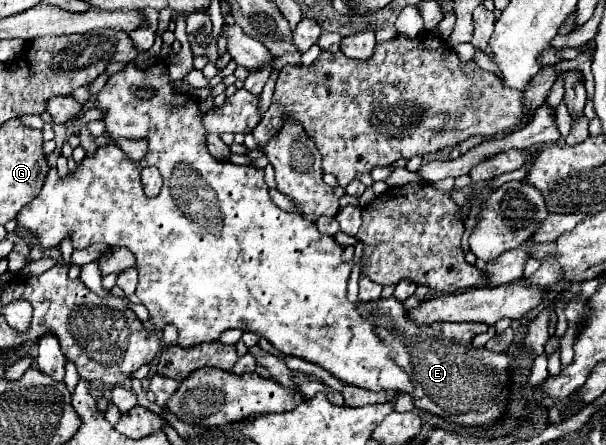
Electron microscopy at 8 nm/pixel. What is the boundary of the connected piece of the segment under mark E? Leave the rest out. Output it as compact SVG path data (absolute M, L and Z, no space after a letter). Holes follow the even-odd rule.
M156 62L154 66L142 70L138 68L136 64L128 64L124 70L112 74L106 82L106 86L96 94L96 102L94 102L94 108L102 110L104 112L104 126L106 126L106 134L108 138L148 138L150 146L148 146L148 154L144 158L144 162L136 164L136 162L130 162L126 158L126 154L114 144L114 140L110 140L106 146L102 148L96 148L96 154L94 156L84 156L84 160L76 166L74 172L68 172L66 176L58 176L56 174L56 168L50 166L48 170L48 176L46 176L46 182L44 182L44 188L40 192L40 196L36 196L36 200L32 200L28 206L24 206L24 210L20 214L16 214L16 222L20 228L28 230L38 242L42 248L50 250L50 248L56 248L60 246L60 242L64 238L70 238L72 240L72 246L78 250L78 248L86 248L90 244L106 244L106 246L124 246L128 248L134 258L136 258L136 266L138 266L138 274L140 274L140 282L138 282L138 288L136 288L136 296L140 298L140 302L150 310L150 320L156 328L164 328L168 322L174 322L178 326L178 344L180 346L194 346L194 344L200 344L200 342L212 342L212 340L218 340L220 334L228 328L240 328L240 330L250 330L266 340L270 340L282 354L288 354L288 356L298 356L298 358L304 358L308 362L314 362L322 368L326 368L328 372L332 372L336 378L340 378L342 382L346 384L354 384L354 386L360 386L360 388L366 388L366 390L394 390L394 392L408 392L414 396L414 404L416 408L422 408L426 412L432 412L432 414L438 414L438 416L444 416L452 422L456 422L458 426L484 426L484 424L492 424L500 418L500 414L504 412L504 406L506 406L506 400L508 400L508 364L510 364L510 358L506 354L498 354L498 352L490 352L490 350L476 350L472 348L472 336L476 334L482 334L488 330L488 324L450 324L450 322L436 322L432 326L418 326L414 322L410 322L406 318L406 310L402 306L402 302L398 301L394 296L387 299L380 298L372 304L352 304L348 302L346 298L346 282L348 282L348 276L352 272L352 266L354 262L342 262L342 254L344 254L344 246L340 246L336 242L334 236L326 236L326 234L320 234L318 228L314 226L312 220L308 220L306 216L300 216L296 212L284 212L280 210L270 194L268 194L268 184L264 182L264 170L260 168L254 168L254 166L238 166L238 164L233 164L230 161L218 161L212 158L212 154L208 152L208 146L206 146L206 136L208 134L224 134L224 133L251 133L254 126L260 122L260 112L258 112L258 98L256 96L250 96L244 88L240 88L234 96L226 98L224 106L220 108L212 108L208 112L202 112L200 110L200 104L196 100L192 100L188 94L180 94L176 92L174 88L174 82L170 80L170 74L168 74L168 66L166 62ZM138 90L152 90L154 96L144 100L138 96ZM148 164L154 164L162 178L164 178L164 186L162 186L162 192L154 198L148 198L142 190L142 182L140 182L140 170L142 166L148 166Z

